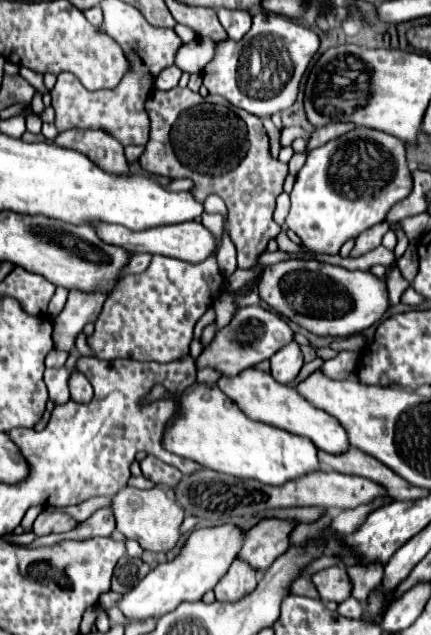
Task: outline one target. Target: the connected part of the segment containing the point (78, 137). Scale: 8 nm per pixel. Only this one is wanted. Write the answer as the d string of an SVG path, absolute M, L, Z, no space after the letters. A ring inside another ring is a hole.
M70 129L60 133L52 143L58 147L74 149L84 153L90 161L100 165L106 173L130 173L128 161L124 157L124 147L106 135L104 131L84 131L84 129Z

